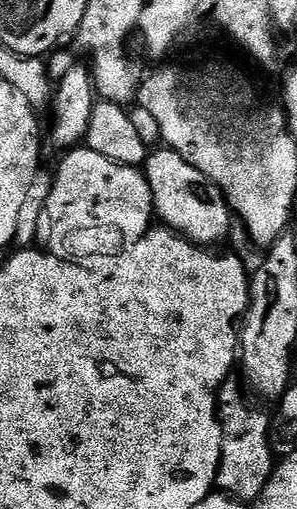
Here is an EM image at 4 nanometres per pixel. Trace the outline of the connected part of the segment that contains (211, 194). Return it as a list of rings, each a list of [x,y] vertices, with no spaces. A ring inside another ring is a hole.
[[[169,151],[170,153],[154,153],[149,154],[148,160],[144,165],[144,172],[150,178],[150,190],[154,196],[154,208],[157,216],[162,216],[161,221],[165,226],[185,235],[190,239],[197,239],[202,243],[210,243],[206,241],[218,241],[221,237],[226,237],[230,233],[230,217],[232,218],[232,210],[230,202],[225,196],[214,187],[210,189],[201,176],[202,173],[187,158],[183,157],[177,151]]]

